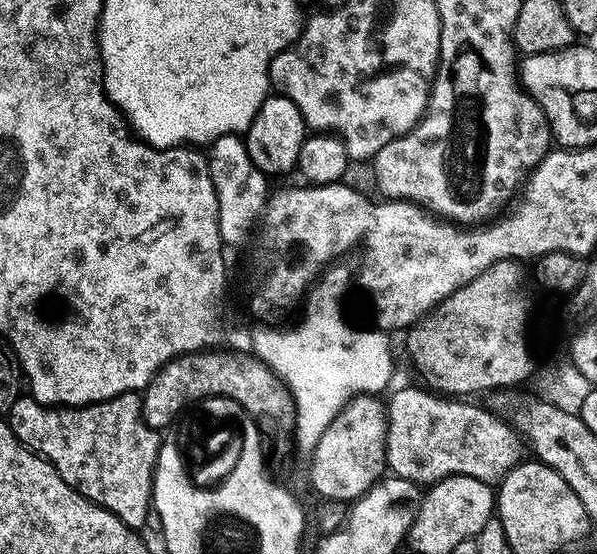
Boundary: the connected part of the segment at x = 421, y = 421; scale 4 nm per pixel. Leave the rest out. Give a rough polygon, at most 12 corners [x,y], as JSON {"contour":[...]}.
{"contour":[[426,387],[386,401],[387,467],[498,485],[524,459],[506,419]]}

